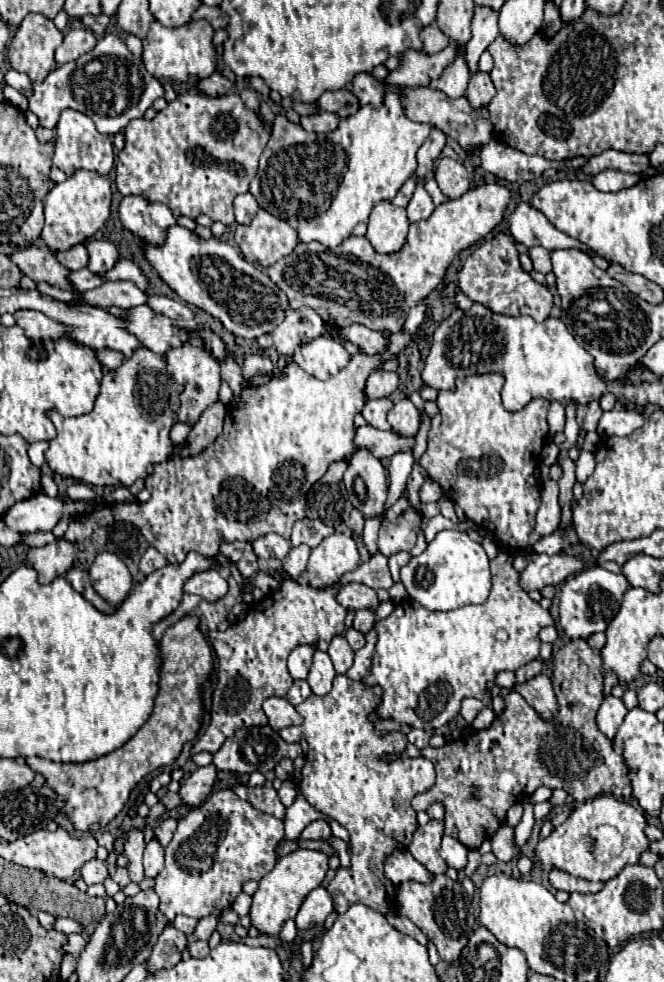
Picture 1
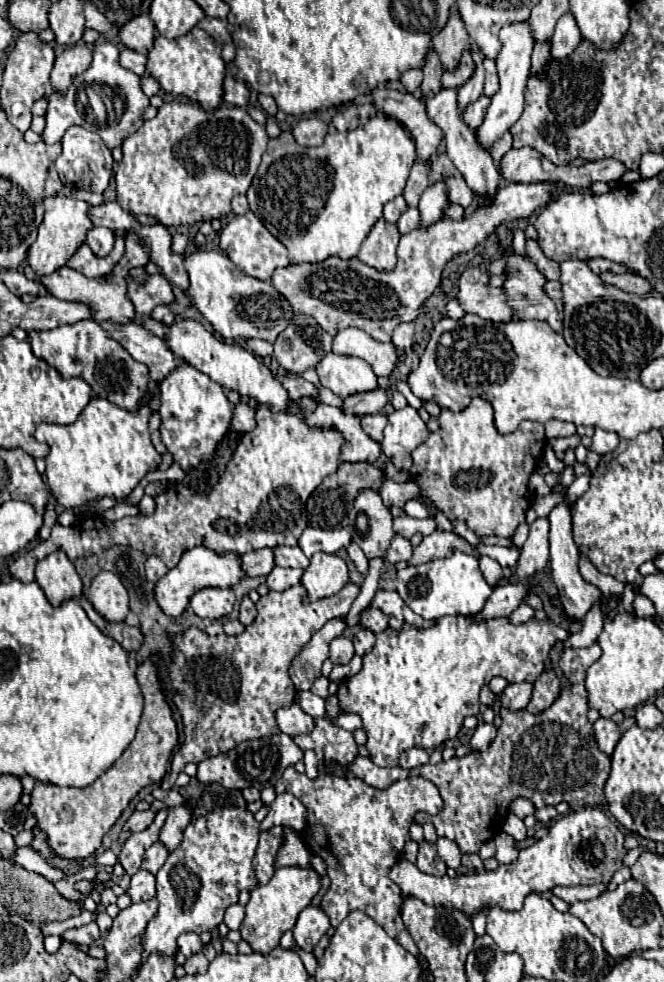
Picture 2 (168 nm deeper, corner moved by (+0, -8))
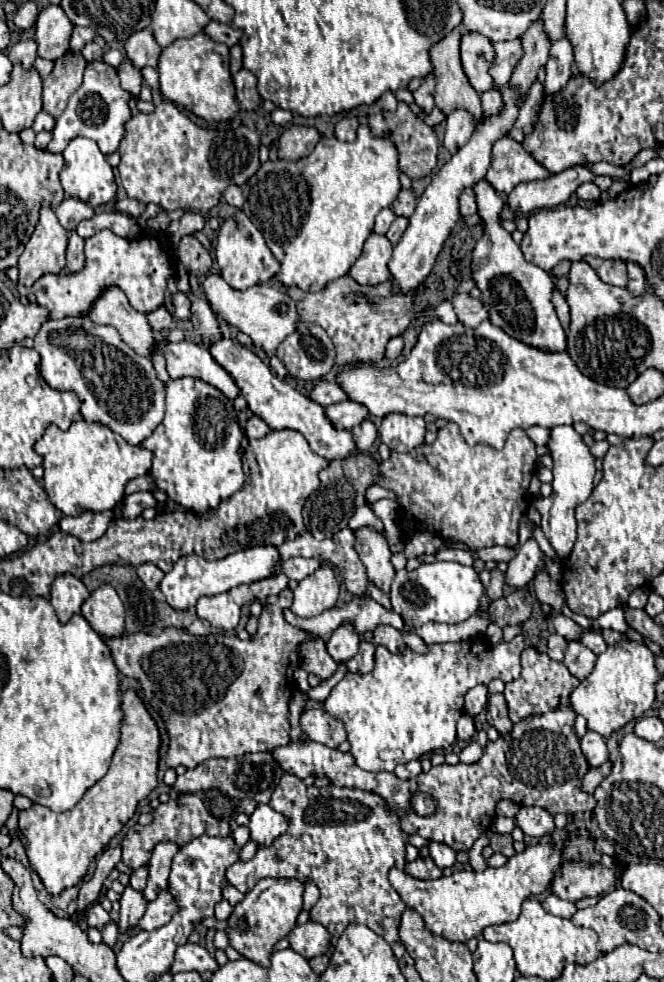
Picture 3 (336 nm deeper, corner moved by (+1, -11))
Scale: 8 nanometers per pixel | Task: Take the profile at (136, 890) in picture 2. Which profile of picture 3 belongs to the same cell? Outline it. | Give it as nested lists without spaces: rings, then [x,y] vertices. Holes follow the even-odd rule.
[[[126,886],[126,890],[122,892],[120,898],[120,922],[118,922],[118,930],[126,932],[128,928],[132,928],[146,910],[146,900],[144,894],[140,890],[134,890],[132,886]]]

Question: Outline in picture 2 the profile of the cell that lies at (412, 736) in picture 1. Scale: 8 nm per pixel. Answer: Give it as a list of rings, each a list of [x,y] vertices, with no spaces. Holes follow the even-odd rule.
[[[413,747],[413,749],[405,751],[405,753],[399,757],[399,767],[403,767],[403,769],[415,769],[415,767],[419,767],[419,765],[425,765],[427,761],[429,761],[429,753],[427,753],[425,749]]]

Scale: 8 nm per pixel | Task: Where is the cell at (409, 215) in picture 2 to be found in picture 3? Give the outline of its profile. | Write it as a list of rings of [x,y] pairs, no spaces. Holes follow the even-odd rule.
[[[400,216],[400,218],[396,218],[396,220],[392,222],[390,230],[386,232],[386,238],[396,246],[396,244],[398,244],[398,240],[402,238],[402,234],[404,234],[404,230],[406,230],[406,228],[408,228],[408,218]]]

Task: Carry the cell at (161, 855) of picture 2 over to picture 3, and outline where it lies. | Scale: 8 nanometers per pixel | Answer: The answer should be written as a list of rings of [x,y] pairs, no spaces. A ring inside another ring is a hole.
[[[142,866],[142,868],[138,868],[138,870],[134,870],[130,874],[130,886],[132,888],[144,890],[146,888],[146,880],[148,880],[148,866]]]

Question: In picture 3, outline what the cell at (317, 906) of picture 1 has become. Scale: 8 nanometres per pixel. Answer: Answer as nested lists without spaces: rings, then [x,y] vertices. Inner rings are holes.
[[[308,920],[306,924],[298,924],[290,934],[288,934],[290,948],[296,950],[300,956],[306,960],[324,954],[330,944],[330,932],[314,920]]]

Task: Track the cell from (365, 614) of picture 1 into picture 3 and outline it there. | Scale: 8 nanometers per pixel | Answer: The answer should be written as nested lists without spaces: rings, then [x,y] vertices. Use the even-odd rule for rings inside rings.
[[[360,640],[360,650],[358,654],[346,662],[348,670],[350,672],[372,672],[374,668],[374,642],[368,642],[368,640]]]

